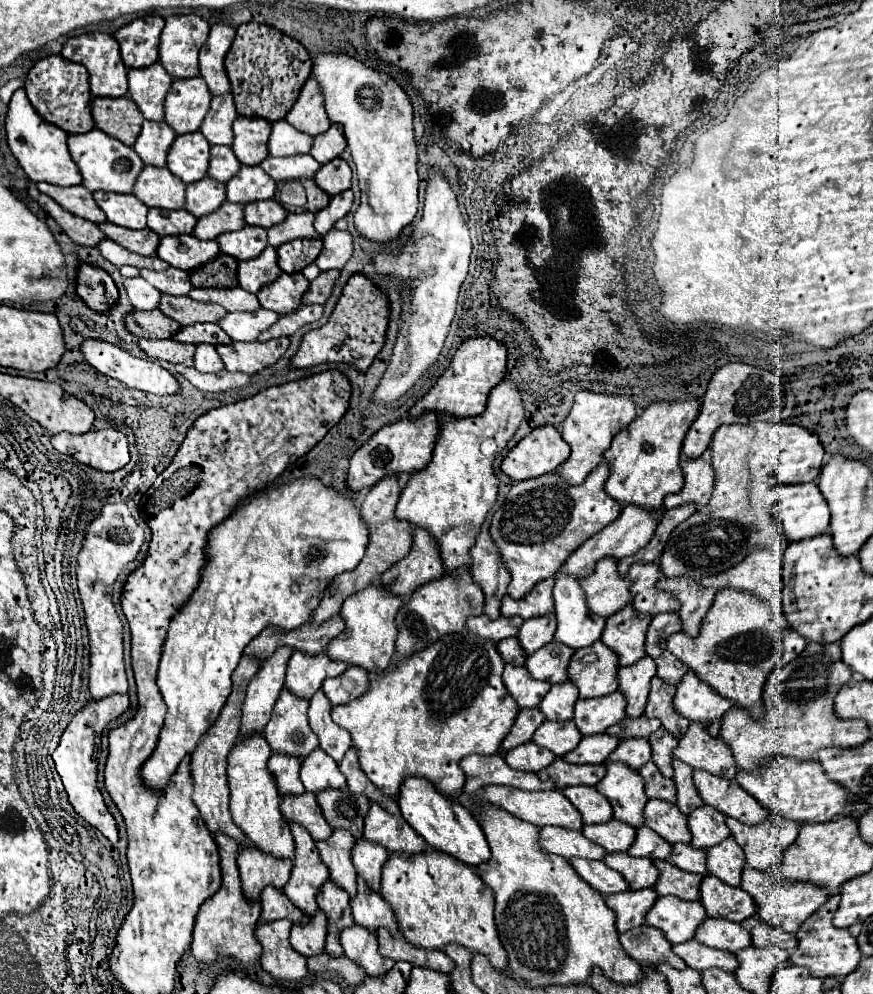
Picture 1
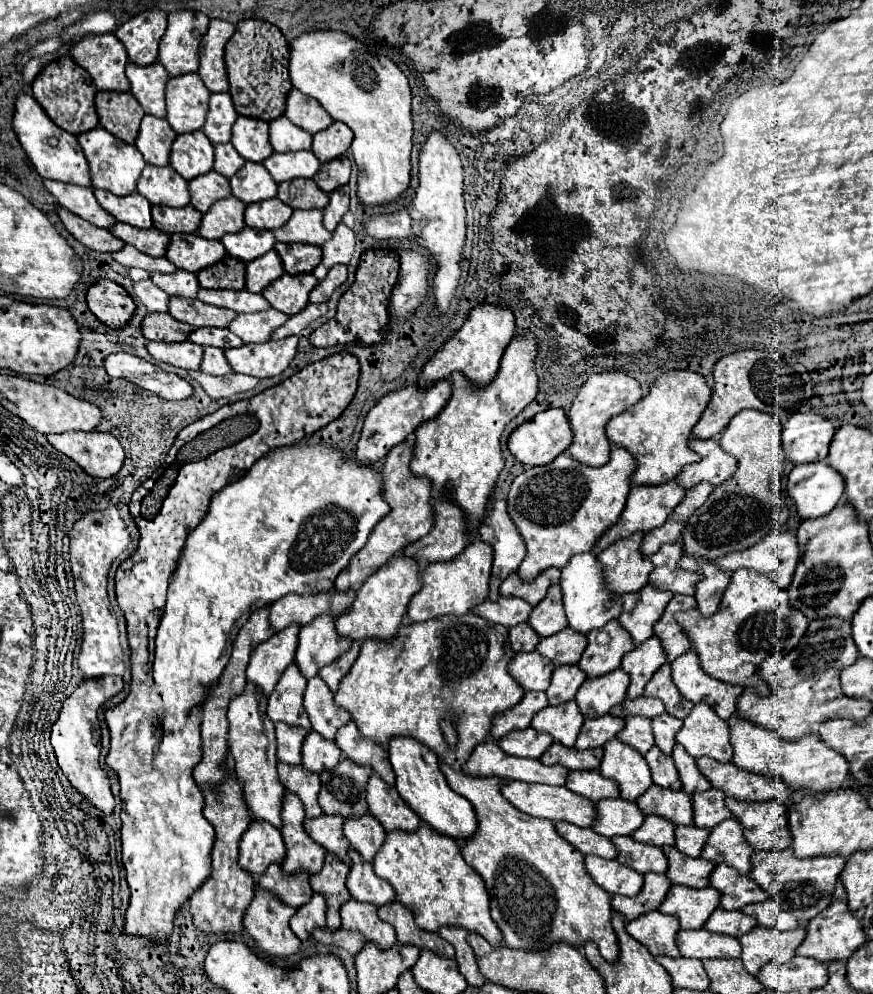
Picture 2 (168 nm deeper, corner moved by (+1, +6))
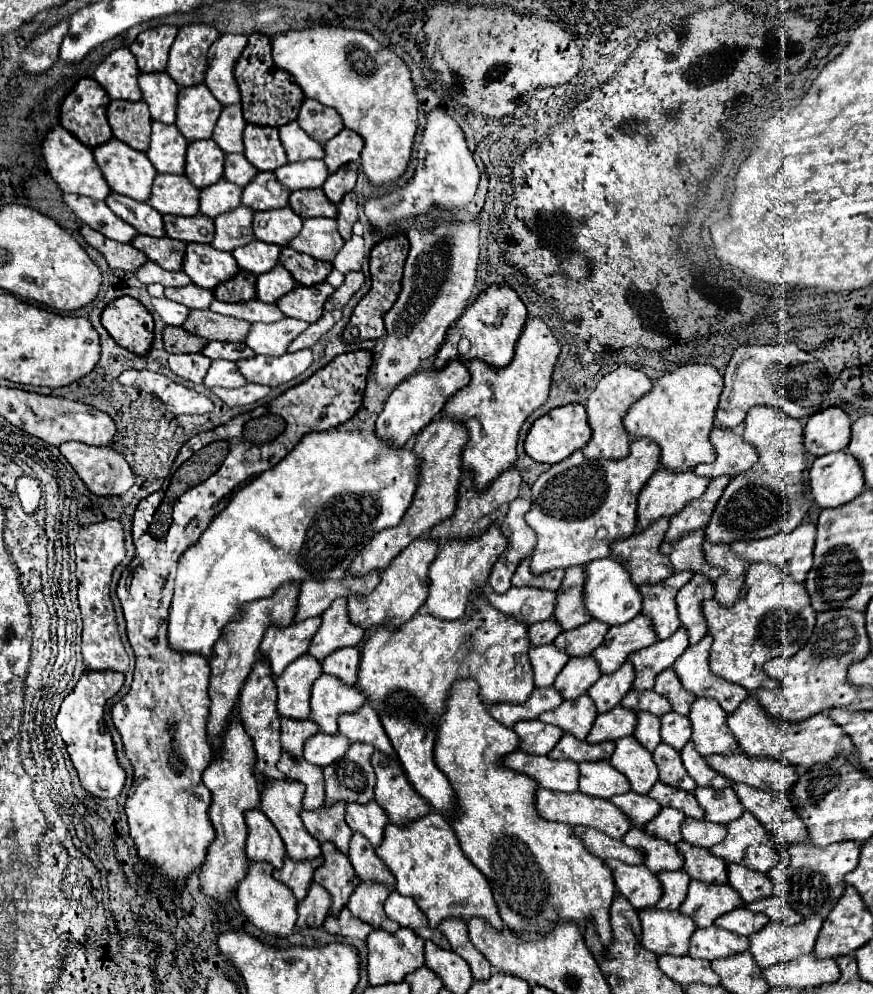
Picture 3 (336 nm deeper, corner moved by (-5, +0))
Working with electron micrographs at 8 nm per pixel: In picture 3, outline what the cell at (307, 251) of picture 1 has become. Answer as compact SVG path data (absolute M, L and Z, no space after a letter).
M289 246L281 248L279 264L283 264L293 274L293 278L303 286L313 286L313 284L325 282L329 272L333 270L331 262L323 262L323 260L315 260L307 254L299 254Z

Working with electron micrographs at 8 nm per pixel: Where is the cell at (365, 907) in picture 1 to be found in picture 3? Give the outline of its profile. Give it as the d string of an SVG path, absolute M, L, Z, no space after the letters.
M355 832L351 838L349 860L361 880L375 880L375 882L389 886L391 890L395 888L395 878L391 870L387 870L383 860L375 854L375 848L359 832Z

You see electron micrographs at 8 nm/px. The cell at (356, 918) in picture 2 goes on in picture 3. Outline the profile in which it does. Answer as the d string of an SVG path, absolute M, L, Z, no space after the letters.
M361 882L351 894L347 908L353 916L371 924L373 928L383 928L387 932L397 932L401 926L383 912L383 902L391 890L377 882Z

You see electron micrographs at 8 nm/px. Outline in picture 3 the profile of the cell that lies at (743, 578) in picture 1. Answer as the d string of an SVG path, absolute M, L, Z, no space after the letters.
M805 522L793 532L777 532L775 536L761 540L739 540L731 544L731 548L735 554L743 556L747 564L771 560L771 564L787 568L795 580L803 582L813 566L815 536L815 524Z

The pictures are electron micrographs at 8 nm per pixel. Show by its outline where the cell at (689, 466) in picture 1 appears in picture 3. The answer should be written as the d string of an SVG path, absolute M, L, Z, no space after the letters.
M715 426L711 430L711 442L715 446L717 458L711 464L695 466L695 472L699 476L709 476L709 478L717 478L723 474L737 476L747 468L751 468L759 458L753 444L745 442L743 436L737 434L735 430Z

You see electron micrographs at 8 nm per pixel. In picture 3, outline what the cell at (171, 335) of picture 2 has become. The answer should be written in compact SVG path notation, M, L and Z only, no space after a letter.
M167 326L163 330L163 342L169 354L195 354L209 344L209 340L189 334L181 326Z

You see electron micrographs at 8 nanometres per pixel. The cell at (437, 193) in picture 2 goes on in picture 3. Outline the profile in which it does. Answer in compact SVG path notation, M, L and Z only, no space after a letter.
M443 110L427 112L427 124L423 130L421 146L417 150L417 168L413 178L403 186L385 196L365 200L363 208L367 218L375 228L383 228L401 218L411 218L417 214L427 214L427 210L437 204L441 208L463 208L473 200L473 194L479 184L477 164L467 148L463 130L457 122Z

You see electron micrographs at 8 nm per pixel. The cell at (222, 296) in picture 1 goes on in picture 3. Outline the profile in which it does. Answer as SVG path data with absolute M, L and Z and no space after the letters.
M213 300L211 308L217 314L223 316L233 316L239 320L247 320L247 322L277 322L283 320L285 314L277 308L277 304L265 304L261 300L251 300L251 302L239 302L239 304L229 304L229 302L219 302Z

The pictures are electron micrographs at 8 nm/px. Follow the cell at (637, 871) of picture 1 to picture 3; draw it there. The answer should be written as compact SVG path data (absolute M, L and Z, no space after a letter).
M631 828L623 842L635 850L639 850L645 858L645 866L651 868L651 872L661 870L679 870L683 868L683 856L679 854L677 846L669 844L663 838L647 834L643 828Z

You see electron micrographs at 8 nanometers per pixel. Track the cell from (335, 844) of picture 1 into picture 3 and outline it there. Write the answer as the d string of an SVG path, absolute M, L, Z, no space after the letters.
M345 802L321 806L317 810L303 810L301 818L307 832L315 840L319 842L331 840L343 854L349 852L349 840L353 832L345 822Z

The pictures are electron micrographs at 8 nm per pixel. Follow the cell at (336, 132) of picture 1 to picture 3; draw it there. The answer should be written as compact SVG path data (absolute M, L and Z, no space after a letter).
M341 130L335 138L325 144L325 164L329 172L337 172L343 164L357 162L363 150L363 138L353 130Z

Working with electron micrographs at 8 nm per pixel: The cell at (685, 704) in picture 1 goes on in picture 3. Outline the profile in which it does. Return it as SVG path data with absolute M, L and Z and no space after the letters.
M705 634L697 644L691 644L679 660L675 660L673 668L677 676L681 678L681 684L693 692L695 696L711 696L715 698L721 708L731 714L739 702L747 698L747 690L743 686L737 686L729 680L719 678L717 674L711 672L709 668L709 648L711 648L713 636Z

